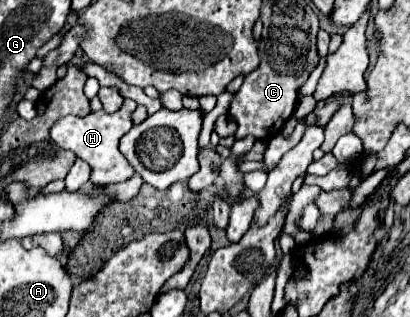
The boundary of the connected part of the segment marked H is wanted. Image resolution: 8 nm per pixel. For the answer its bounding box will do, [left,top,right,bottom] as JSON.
[51,99,137,185]

